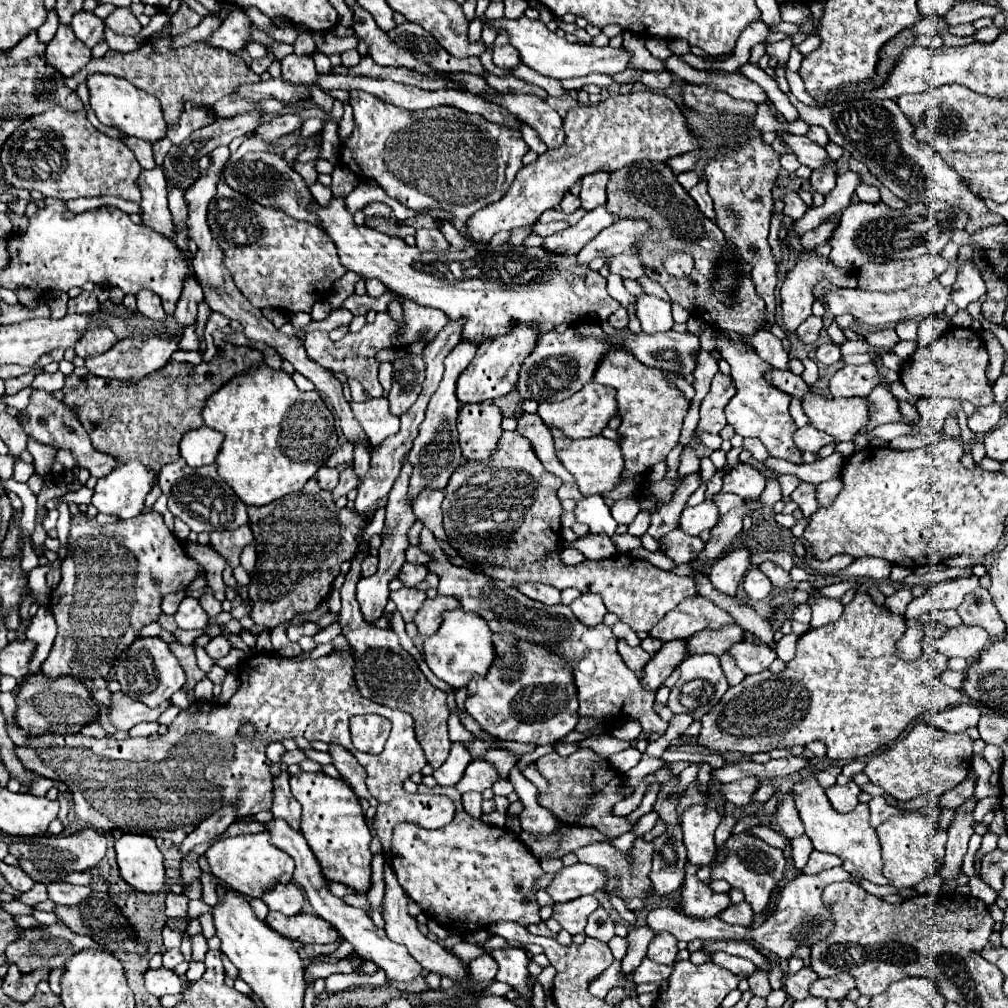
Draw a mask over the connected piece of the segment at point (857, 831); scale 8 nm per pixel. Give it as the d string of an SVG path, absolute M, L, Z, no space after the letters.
M814 777L804 779L794 785L794 803L800 813L800 819L804 823L806 835L810 837L816 851L832 853L842 859L842 867L852 873L860 875L876 885L890 885L890 881L882 875L882 855L880 855L880 843L876 837L876 829L870 825L870 811L868 805L858 805L848 815L840 815L832 809L828 803L828 797L824 795L824 789L818 785Z

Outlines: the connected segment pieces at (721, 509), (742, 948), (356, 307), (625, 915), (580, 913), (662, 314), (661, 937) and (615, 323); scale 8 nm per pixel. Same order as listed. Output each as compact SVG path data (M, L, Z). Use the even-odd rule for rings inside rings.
M718 493L718 495L714 497L714 503L716 503L716 507L718 507L718 515L720 515L720 517L724 517L724 515L726 515L726 511L730 511L732 507L740 507L744 501L742 501L742 499L738 499L736 495Z
M712 941L712 943L706 943L702 949L704 951L726 951L730 955L740 955L740 957L750 959L756 967L762 967L768 963L768 959L748 941Z
M386 291L384 295L380 295L378 299L372 299L370 295L364 295L364 297L358 297L358 295L350 295L346 301L344 301L344 307L352 313L352 315L366 315L368 311L388 311L388 305L390 301L394 299L394 293Z
M608 893L608 899L610 899L610 903L612 903L612 907L622 915L622 919L626 919L630 925L634 925L634 921L636 921L636 917L634 917L634 913L626 907L626 903L624 903L624 899L618 895L618 893Z
M584 895L582 899L572 899L570 903L554 905L554 919L566 929L570 935L582 933L588 921L588 915L598 909L598 901L594 895Z
M642 295L638 297L636 307L638 307L638 319L644 333L648 335L660 333L660 331L670 331L674 327L670 303L652 295Z
M658 933L648 947L648 959L660 965L672 965L678 953L678 941L670 933Z
M620 307L616 313L612 313L612 315L608 317L608 323L610 323L612 327L616 327L616 329L626 327L626 325L628 325L628 313L626 313L626 309Z

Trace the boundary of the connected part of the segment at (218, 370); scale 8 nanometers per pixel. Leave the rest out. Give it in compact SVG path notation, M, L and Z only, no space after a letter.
M220 329L212 333L212 339L218 347L218 355L212 361L202 361L198 365L170 361L166 367L162 367L162 371L146 375L146 379L138 381L138 385L102 379L90 375L84 367L76 367L72 375L66 377L62 401L78 415L78 421L88 431L98 451L112 455L118 463L140 461L144 467L150 467L158 473L166 463L180 459L178 445L182 433L200 429L204 425L202 409L208 397L228 383L232 375L264 363L264 355L260 351L232 345Z

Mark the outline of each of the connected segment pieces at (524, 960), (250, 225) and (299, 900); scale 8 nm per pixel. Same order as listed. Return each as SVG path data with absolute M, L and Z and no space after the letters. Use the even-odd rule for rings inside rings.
M516 947L496 949L496 951L490 951L490 955L498 963L496 979L510 985L512 991L516 991L520 995L520 1001L530 1005L534 991L532 991L532 983L528 981L528 977L530 977L528 955L522 949L516 949Z
M224 181L218 183L214 203L210 203L208 223L214 239L222 247L224 267L230 271L236 287L244 293L244 297L258 309L274 307L286 309L290 313L310 311L316 301L324 301L330 295L332 283L346 273L344 265L338 259L338 249L334 247L334 241L326 235L326 231L312 223L296 221L274 207L262 207L230 189Z
M278 883L274 889L264 891L260 899L270 911L280 911L284 915L296 915L304 905L302 889L296 883Z

